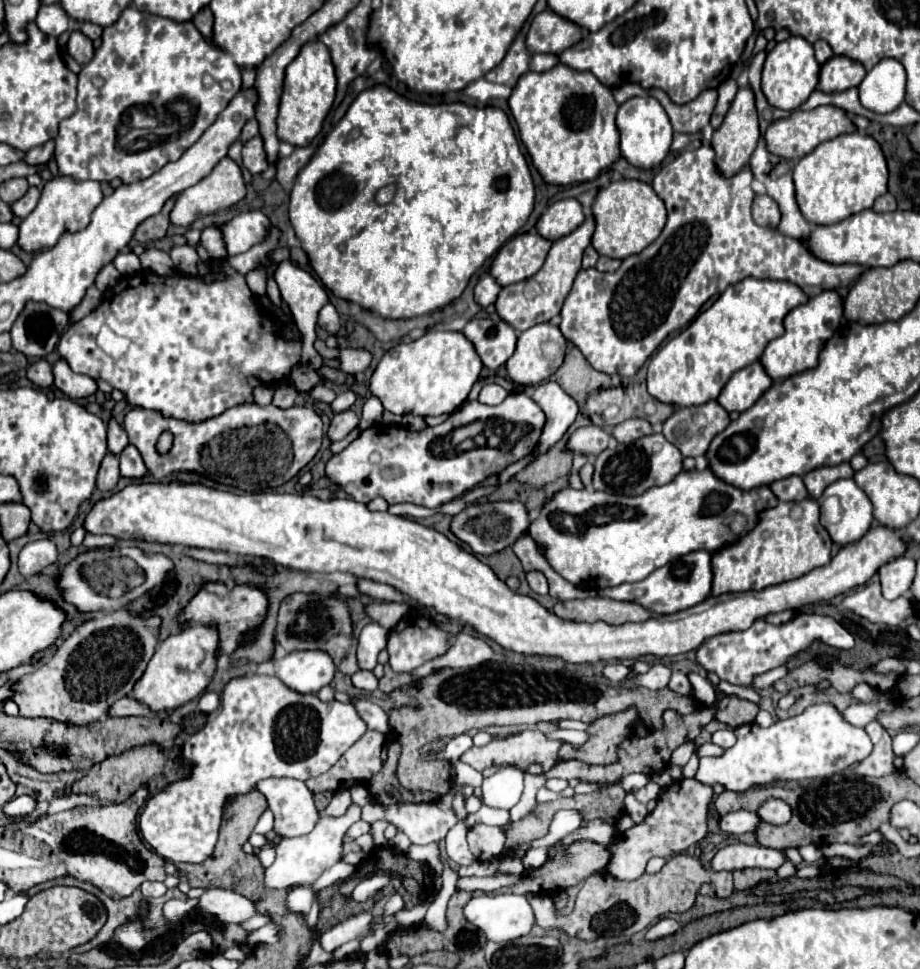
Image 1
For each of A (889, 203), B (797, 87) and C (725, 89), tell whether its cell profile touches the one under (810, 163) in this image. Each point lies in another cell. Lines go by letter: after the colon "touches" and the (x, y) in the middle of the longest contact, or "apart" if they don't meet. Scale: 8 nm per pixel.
A: touches (878, 197)
B: apart
C: apart

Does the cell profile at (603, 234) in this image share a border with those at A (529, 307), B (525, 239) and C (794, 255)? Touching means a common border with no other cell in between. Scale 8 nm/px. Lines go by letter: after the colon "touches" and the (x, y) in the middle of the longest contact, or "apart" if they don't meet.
A: touches (594, 228)
B: apart
C: touches (662, 228)

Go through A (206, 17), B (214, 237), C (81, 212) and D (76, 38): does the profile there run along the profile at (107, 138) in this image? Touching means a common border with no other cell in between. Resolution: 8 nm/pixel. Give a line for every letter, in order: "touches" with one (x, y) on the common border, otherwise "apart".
A: touches (199, 31)
B: apart
C: touches (82, 180)
D: touches (91, 59)

